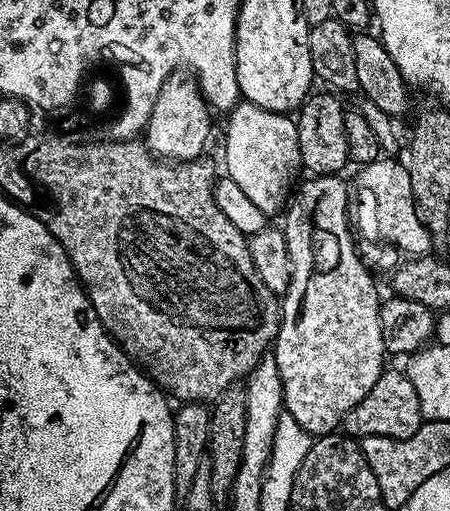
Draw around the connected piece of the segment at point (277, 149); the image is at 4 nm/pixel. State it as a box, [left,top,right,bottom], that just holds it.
[225,100,302,217]

